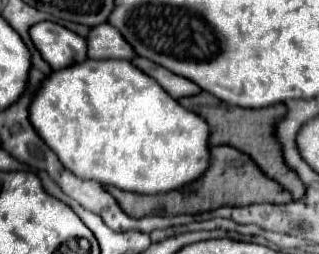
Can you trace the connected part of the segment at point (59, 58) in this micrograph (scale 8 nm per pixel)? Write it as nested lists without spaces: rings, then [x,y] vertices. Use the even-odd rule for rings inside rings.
[[[52,21],[34,23],[30,27],[30,39],[34,47],[40,51],[42,59],[54,71],[86,59],[86,39],[82,39],[80,35],[68,31],[58,23]]]

